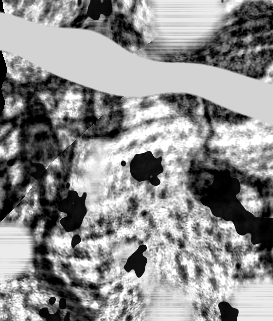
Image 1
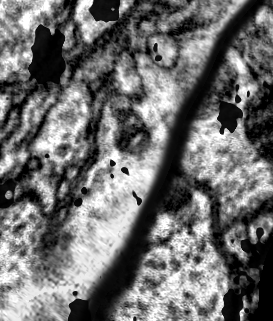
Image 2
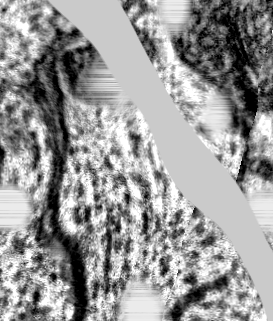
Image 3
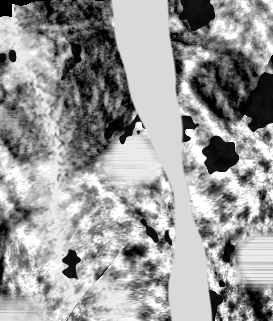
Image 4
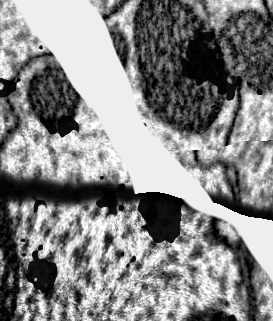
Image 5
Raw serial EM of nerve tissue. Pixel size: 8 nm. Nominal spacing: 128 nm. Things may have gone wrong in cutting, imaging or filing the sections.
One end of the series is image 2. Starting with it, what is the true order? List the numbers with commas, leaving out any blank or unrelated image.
2, 1, 3, 4, 5

